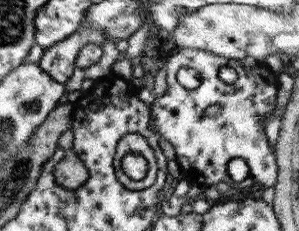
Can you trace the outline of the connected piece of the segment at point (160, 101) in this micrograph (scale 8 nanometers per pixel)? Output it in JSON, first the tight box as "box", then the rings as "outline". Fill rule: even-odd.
{"box":[149,49,277,187],"outline":[[[181,49],[169,55],[163,61],[165,71],[165,83],[167,84],[164,94],[156,98],[149,106],[149,125],[156,129],[156,133],[175,150],[175,161],[181,169],[180,179],[185,179],[188,185],[214,185],[220,181],[230,183],[230,178],[226,175],[226,163],[230,159],[240,158],[248,166],[248,177],[240,183],[234,183],[232,187],[250,187],[252,183],[260,183],[266,187],[273,187],[277,178],[277,165],[272,149],[268,146],[265,138],[264,129],[260,121],[264,119],[264,114],[269,114],[276,105],[277,76],[274,72],[263,64],[263,61],[252,57],[231,60],[213,55],[202,49]],[[228,66],[237,72],[238,78],[234,84],[222,83],[218,79],[218,69]],[[180,68],[191,68],[198,72],[200,76],[200,85],[196,89],[183,89],[178,85],[175,76]],[[208,105],[219,105],[220,115],[209,117],[205,115],[204,109]]]}

